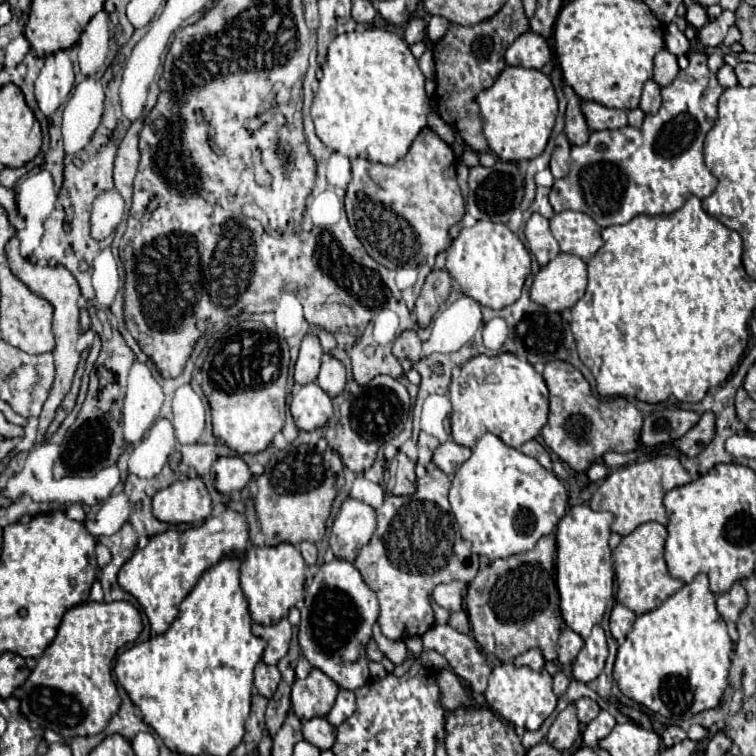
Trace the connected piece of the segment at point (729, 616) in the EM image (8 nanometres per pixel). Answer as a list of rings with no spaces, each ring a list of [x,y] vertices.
[[[735,583],[731,591],[717,595],[717,611],[727,623],[735,623],[747,605],[747,593],[741,583]]]

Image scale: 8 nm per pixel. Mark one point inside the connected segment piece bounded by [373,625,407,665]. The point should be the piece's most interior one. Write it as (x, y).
(396, 651)

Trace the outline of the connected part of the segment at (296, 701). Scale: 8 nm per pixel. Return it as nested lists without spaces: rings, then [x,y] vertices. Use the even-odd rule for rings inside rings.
[[[313,669],[305,679],[297,679],[291,691],[293,713],[301,721],[309,721],[311,717],[325,717],[339,693],[335,681],[331,681],[323,671]]]

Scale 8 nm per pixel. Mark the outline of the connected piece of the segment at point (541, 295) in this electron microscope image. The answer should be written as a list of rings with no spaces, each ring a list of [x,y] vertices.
[[[559,253],[533,279],[531,299],[549,311],[571,309],[587,289],[587,263],[575,255]]]

